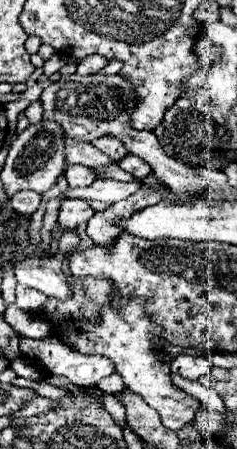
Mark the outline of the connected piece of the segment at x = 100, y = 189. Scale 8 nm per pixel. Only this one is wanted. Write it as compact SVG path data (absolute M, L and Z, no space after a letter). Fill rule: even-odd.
M95 180L89 188L75 188L67 190L67 198L85 198L85 200L101 200L105 204L115 204L125 200L127 196L141 190L145 184L143 180L133 182L117 182L117 180Z

